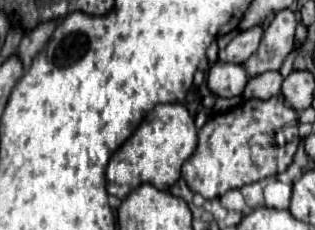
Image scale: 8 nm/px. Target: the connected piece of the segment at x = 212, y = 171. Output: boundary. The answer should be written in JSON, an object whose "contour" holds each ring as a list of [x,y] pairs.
{"contour":[[[281,94],[269,100],[247,100],[207,120],[199,130],[197,150],[183,164],[183,178],[191,192],[213,200],[227,190],[283,172],[291,164],[299,142],[299,116]]]}

